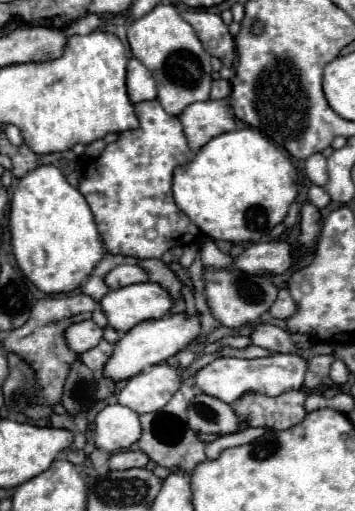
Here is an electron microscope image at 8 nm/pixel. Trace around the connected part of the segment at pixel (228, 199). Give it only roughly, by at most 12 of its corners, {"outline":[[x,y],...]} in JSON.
{"outline":[[252,128],[178,166],[176,206],[208,238],[260,242],[296,168]]}

